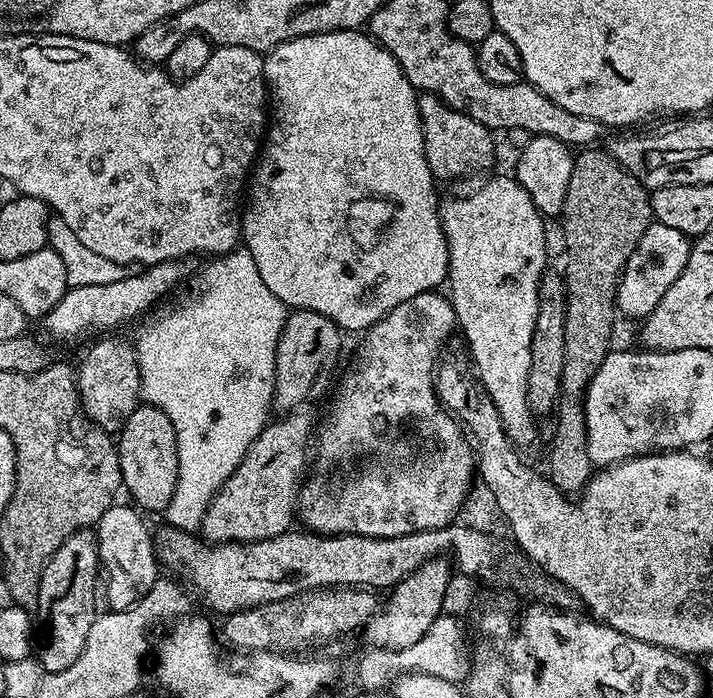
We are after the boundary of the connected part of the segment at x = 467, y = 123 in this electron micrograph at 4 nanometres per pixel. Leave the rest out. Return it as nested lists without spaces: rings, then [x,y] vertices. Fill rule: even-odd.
[[[420,92],[418,96],[418,114],[422,122],[422,138],[426,150],[426,162],[430,166],[433,177],[437,181],[460,180],[463,176],[476,176],[479,172],[487,173],[492,163],[496,160],[496,144],[492,141],[493,133],[482,122],[474,122],[466,114],[454,110],[442,98],[438,98],[432,92]]]

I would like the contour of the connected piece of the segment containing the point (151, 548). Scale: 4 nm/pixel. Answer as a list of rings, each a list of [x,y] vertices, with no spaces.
[[[117,502],[102,514],[96,525],[96,552],[100,556],[103,581],[102,592],[108,595],[107,607],[114,612],[121,612],[137,604],[154,586],[158,578],[158,548],[154,543],[154,536],[148,533],[144,525],[145,517],[131,503]]]

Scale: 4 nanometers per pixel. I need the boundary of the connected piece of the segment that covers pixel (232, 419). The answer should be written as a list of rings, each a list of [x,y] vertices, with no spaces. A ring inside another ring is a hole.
[[[240,246],[235,250],[221,255],[204,272],[204,289],[197,296],[189,298],[185,304],[180,304],[177,308],[169,310],[165,316],[160,316],[144,333],[140,336],[140,341],[135,341],[136,357],[140,367],[140,395],[143,403],[154,406],[170,418],[170,426],[174,426],[176,435],[176,449],[178,450],[178,484],[175,487],[174,497],[171,499],[171,505],[167,507],[164,518],[167,519],[173,529],[177,531],[197,531],[201,522],[205,518],[205,512],[209,508],[210,502],[217,494],[217,490],[225,484],[238,470],[242,458],[250,450],[250,446],[262,434],[262,430],[270,422],[268,411],[273,411],[274,401],[276,399],[276,351],[278,350],[278,338],[284,329],[284,323],[288,320],[289,309],[274,294],[270,294],[266,282],[262,282],[262,274],[258,274],[258,266],[254,266],[254,258],[250,250]]]

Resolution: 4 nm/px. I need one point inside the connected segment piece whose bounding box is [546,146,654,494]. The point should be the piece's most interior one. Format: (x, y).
(607, 210)

